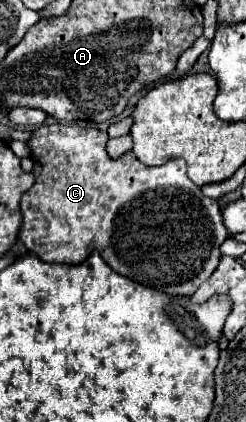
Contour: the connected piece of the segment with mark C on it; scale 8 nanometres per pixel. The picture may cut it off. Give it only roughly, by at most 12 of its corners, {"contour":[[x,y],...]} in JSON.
{"contour":[[40,126],[20,240],[192,296],[228,238],[184,160]]}

